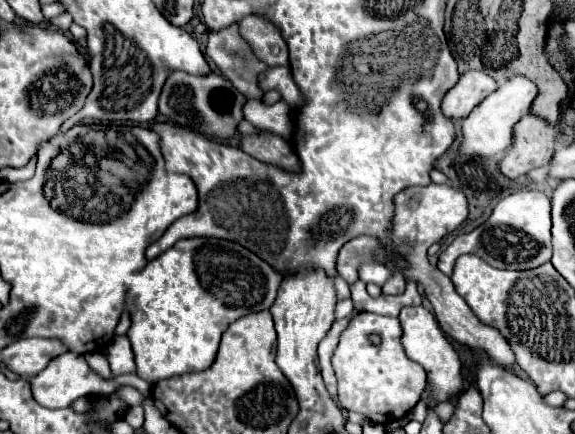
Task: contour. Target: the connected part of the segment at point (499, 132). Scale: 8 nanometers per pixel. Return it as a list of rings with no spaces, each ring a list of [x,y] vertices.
[[[517,76],[509,78],[505,84],[499,86],[489,98],[485,98],[467,118],[463,118],[461,126],[465,132],[465,140],[461,146],[461,154],[471,156],[487,156],[487,154],[501,154],[513,144],[513,128],[521,120],[521,116],[531,112],[533,100],[537,98],[537,84],[531,78]]]

